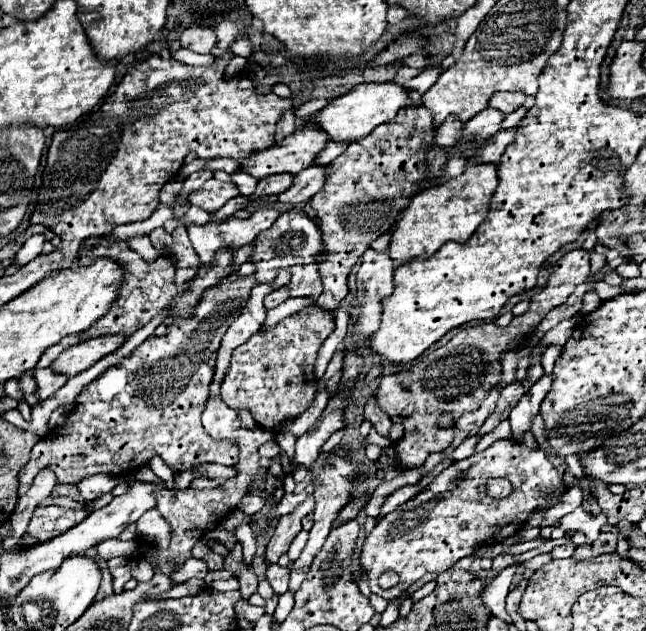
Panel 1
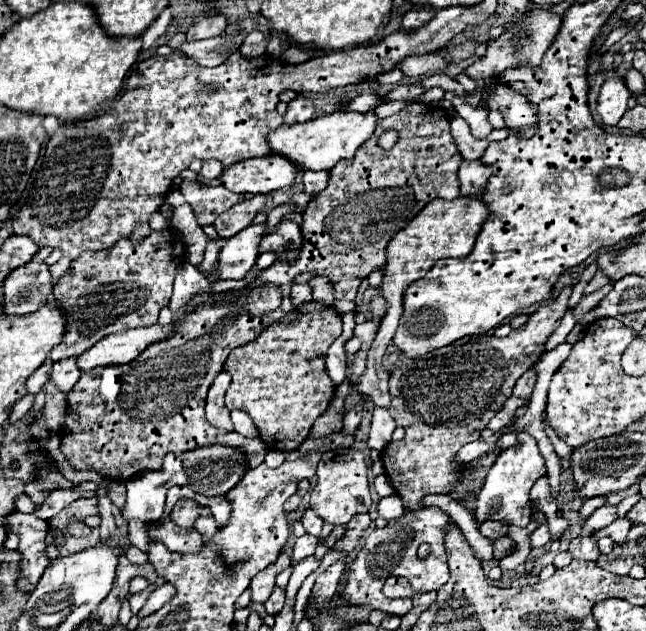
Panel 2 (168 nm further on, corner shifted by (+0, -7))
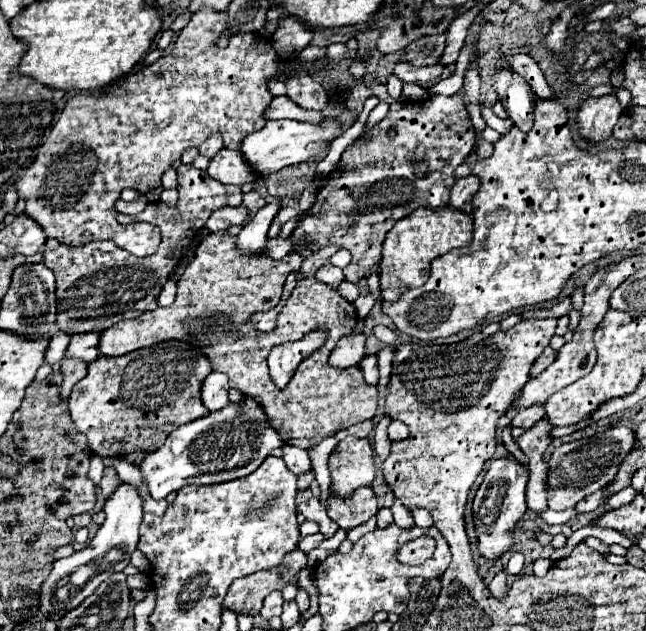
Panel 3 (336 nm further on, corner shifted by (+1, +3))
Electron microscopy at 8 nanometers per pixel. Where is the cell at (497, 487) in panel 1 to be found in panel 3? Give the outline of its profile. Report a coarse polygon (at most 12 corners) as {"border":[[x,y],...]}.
{"border":[[490,462],[472,504],[478,552],[496,562],[516,544],[528,470]]}

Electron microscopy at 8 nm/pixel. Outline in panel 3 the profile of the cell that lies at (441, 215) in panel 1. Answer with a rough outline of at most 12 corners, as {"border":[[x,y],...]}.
{"border":[[416,208],[386,234],[380,296],[394,302],[430,262],[472,242],[472,216]]}

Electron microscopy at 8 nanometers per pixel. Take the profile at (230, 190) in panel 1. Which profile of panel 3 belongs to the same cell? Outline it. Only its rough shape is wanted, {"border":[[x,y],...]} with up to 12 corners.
{"border":[[178,168],[178,204],[118,222],[160,228],[156,254],[114,242],[44,250],[58,328],[102,332],[158,308],[182,248],[240,186]]}

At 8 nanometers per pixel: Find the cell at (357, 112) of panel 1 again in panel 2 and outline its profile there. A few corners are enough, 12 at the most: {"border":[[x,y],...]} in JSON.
{"border":[[333,112],[269,132],[271,152],[331,170],[371,138],[379,116]]}

